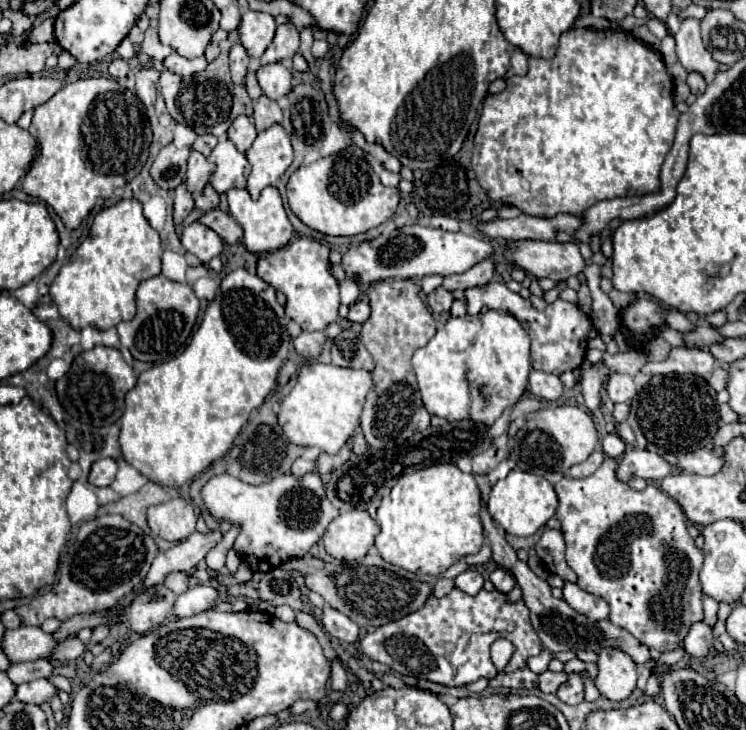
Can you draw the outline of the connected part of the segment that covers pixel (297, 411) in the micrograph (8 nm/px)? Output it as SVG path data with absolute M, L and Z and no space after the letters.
M312 362L302 366L298 380L280 404L278 422L292 444L316 446L322 452L338 454L346 440L360 424L364 398L372 388L372 374L366 370L340 368L332 364Z

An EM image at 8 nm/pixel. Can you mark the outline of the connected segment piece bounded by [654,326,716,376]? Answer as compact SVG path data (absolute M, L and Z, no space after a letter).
M667 328L661 333L667 341L670 341L672 349L668 358L654 362L656 364L656 374L696 374L704 376L716 368L716 360L708 350L692 348L688 350L683 345L682 332Z

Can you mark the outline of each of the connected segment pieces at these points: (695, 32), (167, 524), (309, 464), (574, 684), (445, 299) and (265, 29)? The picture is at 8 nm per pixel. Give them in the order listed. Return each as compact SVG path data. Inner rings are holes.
M686 18L682 22L682 28L674 34L674 40L678 62L688 72L698 72L706 82L712 82L712 78L716 78L718 74L718 62L704 48L704 42L700 38L700 22L694 18Z
M182 496L148 508L148 526L154 536L168 542L180 542L196 530L196 512Z
M298 458L294 464L292 464L292 474L294 476L304 476L308 472L314 472L316 470L316 462L314 460L304 460L304 458Z
M570 674L568 682L558 688L556 696L558 696L562 702L570 704L570 706L584 702L584 684L582 684L582 678L580 678L578 674Z
M442 286L436 288L432 294L428 294L428 306L436 318L442 314L448 314L452 302L454 302L454 296L450 292L446 292Z
M254 10L244 12L238 28L240 42L252 58L260 58L264 54L264 50L274 38L274 32L276 32L274 18L270 14L254 12Z

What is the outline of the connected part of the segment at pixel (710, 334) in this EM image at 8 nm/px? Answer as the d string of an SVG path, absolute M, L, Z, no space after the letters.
M704 324L704 326L696 326L694 332L684 334L684 342L686 342L686 346L700 346L700 348L706 348L708 344L718 342L718 340L722 340L722 336L716 334L708 324Z

